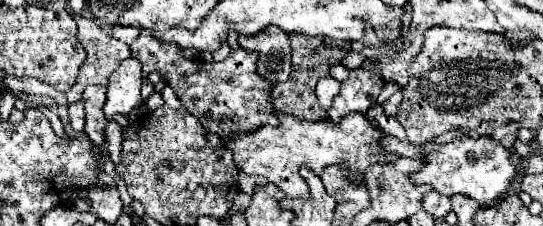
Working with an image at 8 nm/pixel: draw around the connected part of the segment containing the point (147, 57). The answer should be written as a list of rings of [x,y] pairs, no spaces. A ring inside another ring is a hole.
[[[143,29],[139,39],[131,45],[131,53],[135,59],[143,63],[145,73],[161,73],[167,83],[173,87],[177,97],[183,101],[187,111],[195,115],[205,129],[217,133],[221,139],[229,139],[229,135],[241,131],[255,131],[261,125],[275,127],[277,109],[273,107],[271,89],[273,83],[261,79],[257,75],[257,51],[237,49],[225,61],[199,61],[199,59],[185,59],[181,49],[175,43],[157,41],[149,29]]]

